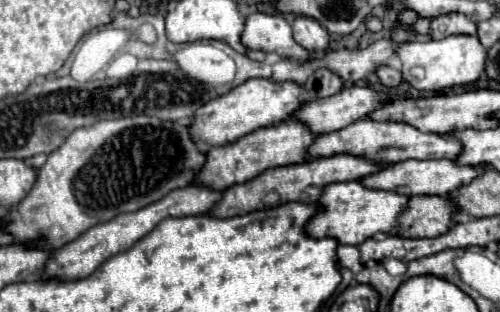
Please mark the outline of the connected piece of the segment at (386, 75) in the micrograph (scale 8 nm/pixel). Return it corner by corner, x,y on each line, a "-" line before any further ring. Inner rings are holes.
380,65
380,69
376,69
376,75
378,75
380,83
386,85
386,87
396,87
402,81
402,73
388,67
388,65

